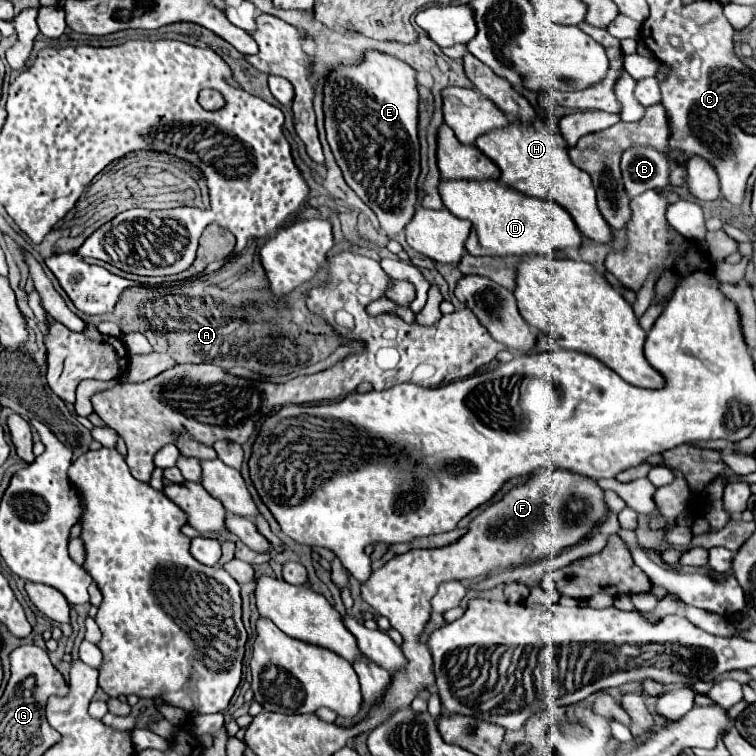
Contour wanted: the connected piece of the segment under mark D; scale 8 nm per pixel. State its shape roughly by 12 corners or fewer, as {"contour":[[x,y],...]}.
{"contour":[[443,180],[473,256],[577,250],[563,206],[501,180]]}

